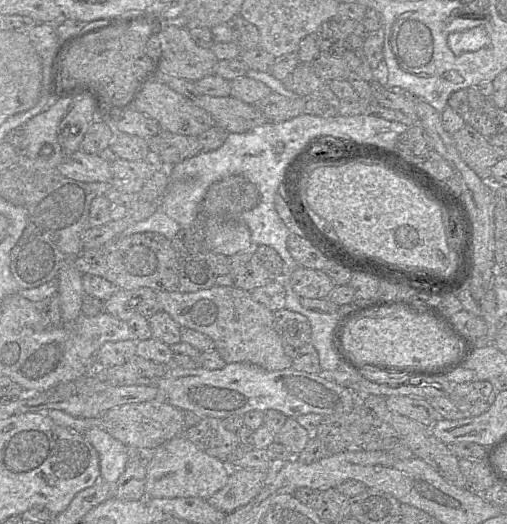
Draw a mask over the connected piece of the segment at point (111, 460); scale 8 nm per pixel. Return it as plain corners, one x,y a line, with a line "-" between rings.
100,426
89,429
84,436
98,452
100,477
116,484
129,461
128,448

